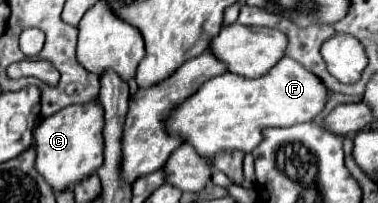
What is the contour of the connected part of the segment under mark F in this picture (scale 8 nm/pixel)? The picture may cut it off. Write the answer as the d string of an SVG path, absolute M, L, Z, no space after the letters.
M284 57L280 59L280 63L276 63L276 67L272 67L266 75L258 79L242 79L232 73L212 77L194 95L190 95L172 109L170 117L164 121L164 129L168 135L180 137L182 143L192 145L196 153L212 165L216 155L220 155L222 151L252 153L252 149L262 141L262 129L266 127L290 127L296 123L312 121L324 109L324 103L326 103L324 83L316 75L306 71L298 61Z

